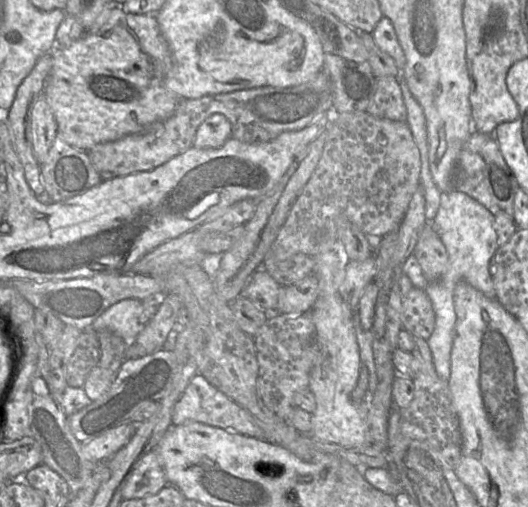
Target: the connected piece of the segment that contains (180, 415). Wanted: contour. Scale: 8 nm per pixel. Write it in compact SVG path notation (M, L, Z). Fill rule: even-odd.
M196 374L190 380L172 412L172 425L178 426L189 421L196 421L249 437L266 440L265 432L253 416L215 386L211 385L200 374Z

